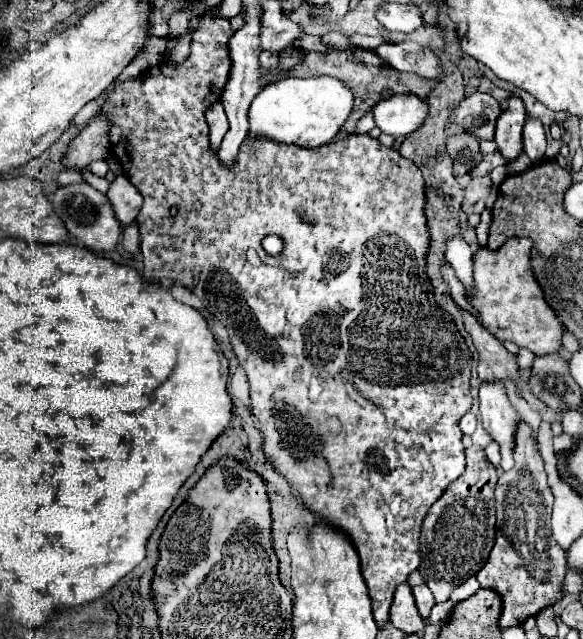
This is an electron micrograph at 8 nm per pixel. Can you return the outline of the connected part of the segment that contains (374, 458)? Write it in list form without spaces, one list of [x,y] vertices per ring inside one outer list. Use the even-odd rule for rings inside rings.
[[[204,16],[200,20],[200,26],[196,28],[196,32],[192,34],[192,52],[190,56],[186,58],[184,64],[172,64],[170,60],[164,60],[162,64],[158,66],[152,66],[146,74],[138,76],[138,78],[132,78],[124,84],[120,84],[106,100],[104,108],[106,114],[110,116],[112,120],[112,130],[110,130],[110,142],[112,142],[112,148],[116,152],[116,156],[120,158],[122,162],[122,170],[124,174],[128,174],[130,182],[134,186],[138,186],[138,190],[142,190],[142,196],[144,196],[144,206],[142,206],[142,212],[138,214],[136,222],[140,222],[140,236],[142,236],[142,256],[144,256],[144,276],[146,280],[152,280],[152,282],[172,282],[172,284],[180,284],[188,290],[192,290],[204,304],[204,308],[216,316],[228,330],[228,336],[230,336],[230,344],[232,344],[232,350],[240,362],[240,366],[244,368],[246,376],[248,376],[248,382],[250,382],[250,398],[252,398],[252,414],[258,418],[260,422],[260,432],[262,432],[262,446],[264,446],[264,452],[268,456],[268,460],[274,464],[274,468],[286,478],[292,482],[292,486],[296,488],[298,496],[302,498],[302,502],[314,510],[314,514],[318,514],[318,518],[342,528],[354,542],[356,550],[360,552],[360,562],[362,562],[362,576],[366,580],[366,586],[368,586],[368,592],[370,592],[370,598],[372,598],[372,608],[374,608],[374,618],[376,622],[386,622],[388,620],[388,610],[390,610],[390,604],[392,604],[392,594],[396,590],[398,584],[406,582],[408,574],[414,572],[418,566],[420,566],[420,550],[418,550],[418,538],[420,538],[420,528],[422,528],[422,520],[424,516],[428,514],[430,506],[444,494],[444,490],[458,478],[462,476],[464,472],[464,464],[466,464],[466,458],[464,458],[464,444],[462,444],[462,430],[458,428],[458,422],[460,418],[470,410],[472,406],[472,396],[470,396],[470,350],[468,346],[464,344],[464,338],[460,340],[460,332],[456,330],[454,322],[452,322],[452,316],[448,312],[444,312],[436,300],[434,300],[434,294],[432,294],[432,286],[430,286],[430,280],[426,276],[426,250],[428,250],[428,230],[426,230],[426,218],[424,218],[424,180],[422,180],[422,172],[420,168],[400,156],[400,152],[392,150],[392,148],[386,148],[382,146],[378,140],[370,138],[368,134],[354,134],[350,138],[344,138],[344,140],[334,140],[326,146],[318,146],[318,148],[312,148],[312,150],[300,150],[298,146],[276,146],[274,142],[264,142],[264,146],[248,146],[248,142],[242,142],[240,146],[240,154],[238,154],[238,162],[232,166],[232,168],[222,168],[218,158],[214,156],[214,152],[210,150],[210,142],[208,142],[208,124],[204,120],[204,112],[210,104],[214,104],[216,100],[220,100],[220,94],[222,94],[222,88],[228,80],[228,72],[230,72],[230,58],[228,58],[228,38],[234,34],[234,30],[230,28],[230,22],[228,18],[216,18],[216,16]],[[176,206],[176,216],[170,216],[170,208]],[[268,234],[278,234],[282,240],[284,240],[284,248],[280,254],[276,256],[270,256],[264,252],[264,248],[260,246],[262,238],[268,236]]]

